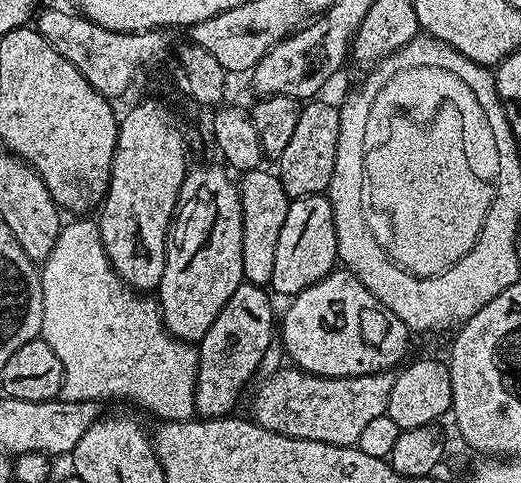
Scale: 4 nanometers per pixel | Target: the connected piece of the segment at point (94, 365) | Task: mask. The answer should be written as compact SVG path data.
M72 219L72 222L65 224L60 230L58 239L54 243L54 249L42 263L40 269L40 286L44 292L42 299L42 327L40 337L48 344L50 351L58 355L58 363L62 365L64 372L64 382L60 388L60 397L65 401L98 401L107 402L107 397L117 397L120 401L133 401L136 405L141 405L148 413L160 417L161 422L166 421L190 421L196 413L196 376L198 375L198 359L200 354L195 344L187 341L180 341L172 336L164 327L164 319L160 316L160 306L155 300L147 301L147 296L141 295L137 290L128 288L124 281L116 272L106 255L106 251L100 242L100 226L95 220Z

